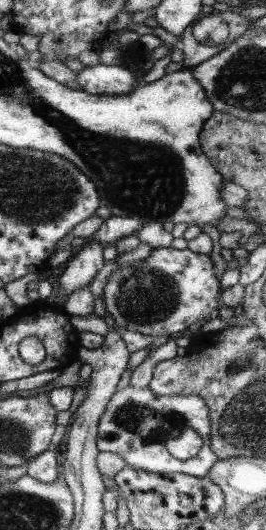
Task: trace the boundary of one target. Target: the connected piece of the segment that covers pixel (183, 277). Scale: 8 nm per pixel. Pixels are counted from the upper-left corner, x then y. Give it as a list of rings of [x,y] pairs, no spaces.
[[[163,247],[133,266],[114,271],[102,297],[118,326],[154,338],[187,330],[195,321],[217,318],[219,291],[210,255]]]

